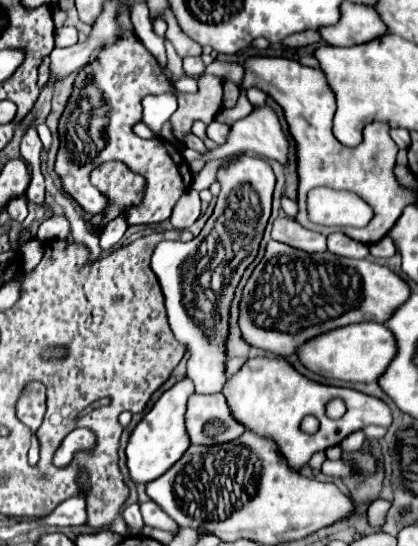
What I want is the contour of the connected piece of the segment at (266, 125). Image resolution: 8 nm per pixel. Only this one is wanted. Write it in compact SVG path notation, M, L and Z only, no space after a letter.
M258 106L258 108L254 108L254 112L252 112L250 116L246 116L246 118L242 118L242 120L234 122L226 144L222 144L222 146L210 150L210 154L206 154L206 156L202 156L202 154L198 154L198 152L186 148L186 150L184 150L184 158L186 158L186 160L200 158L200 160L208 162L208 160L216 160L216 158L222 158L222 156L230 156L230 154L254 152L254 154L260 156L260 158L276 160L276 162L280 162L282 166L286 166L286 164L288 164L288 150L290 150L290 142L288 142L286 134L282 132L280 120L278 120L278 116L274 114L274 110L268 108L268 106Z

